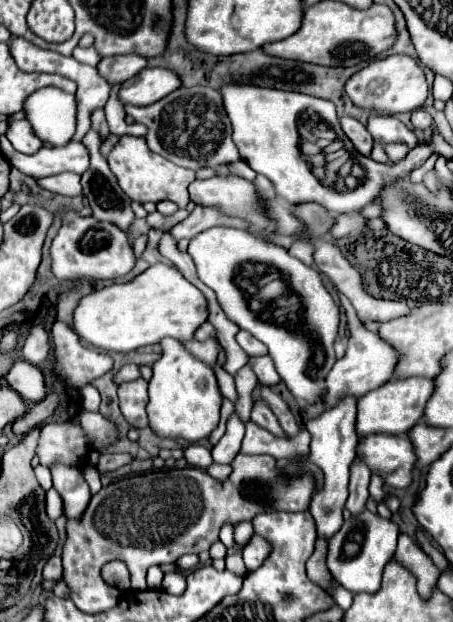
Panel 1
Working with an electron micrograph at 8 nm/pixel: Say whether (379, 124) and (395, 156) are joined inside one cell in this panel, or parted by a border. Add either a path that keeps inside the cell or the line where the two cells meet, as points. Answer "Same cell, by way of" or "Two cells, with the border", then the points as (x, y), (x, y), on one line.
Two cells, with the border (383, 147), (388, 144), (402, 143), (407, 144), (409, 147), (412, 148)

